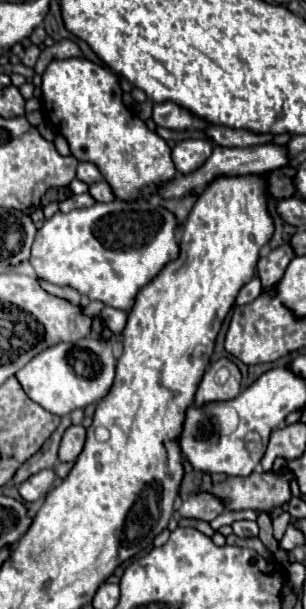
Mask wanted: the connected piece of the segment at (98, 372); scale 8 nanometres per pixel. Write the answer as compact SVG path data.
M84 337L74 343L58 343L38 353L16 373L16 377L32 401L62 417L74 409L86 409L88 405L104 399L112 389L114 369L116 359L112 355L110 341L100 337Z

